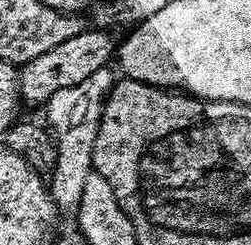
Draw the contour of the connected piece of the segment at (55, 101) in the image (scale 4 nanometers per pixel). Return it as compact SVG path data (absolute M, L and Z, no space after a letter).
M109 66L96 69L89 77L84 77L77 85L68 85L64 89L56 89L52 97L44 104L46 111L45 126L54 137L58 150L54 170L49 172L48 186L59 212L77 212L86 178L92 173L94 166L94 146L96 133L100 129L100 117L106 104L106 97L114 88L116 75L110 72Z

